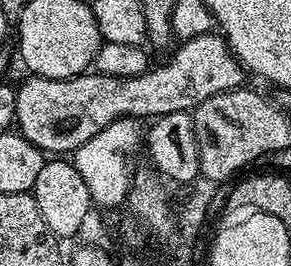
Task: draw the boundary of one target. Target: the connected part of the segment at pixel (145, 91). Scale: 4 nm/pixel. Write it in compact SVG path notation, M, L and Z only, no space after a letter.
M211 30L191 40L183 40L177 46L179 48L163 64L155 63L144 74L132 78L83 74L69 76L63 80L53 80L47 76L31 75L30 80L17 85L17 131L21 132L24 138L28 138L28 142L32 142L32 146L39 148L43 154L74 154L93 135L99 134L105 128L117 125L118 120L122 117L150 116L149 118L157 118L173 112L190 112L197 108L200 102L204 102L216 94L243 87L244 69L226 45L225 36L217 31Z

